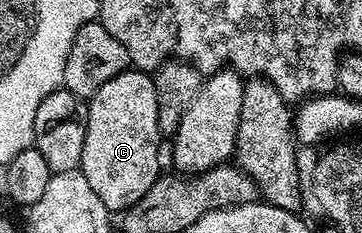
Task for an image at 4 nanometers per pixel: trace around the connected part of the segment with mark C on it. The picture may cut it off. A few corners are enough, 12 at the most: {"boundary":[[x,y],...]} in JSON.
{"boundary":[[152,75],[88,101],[80,172],[110,213],[162,175]]}

